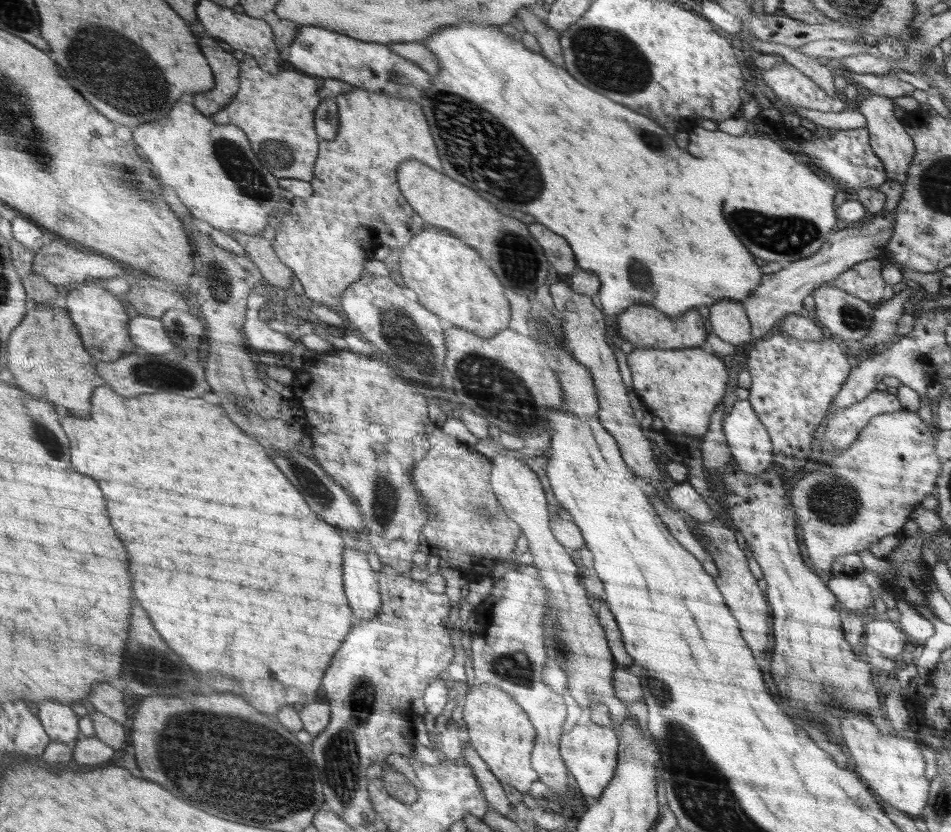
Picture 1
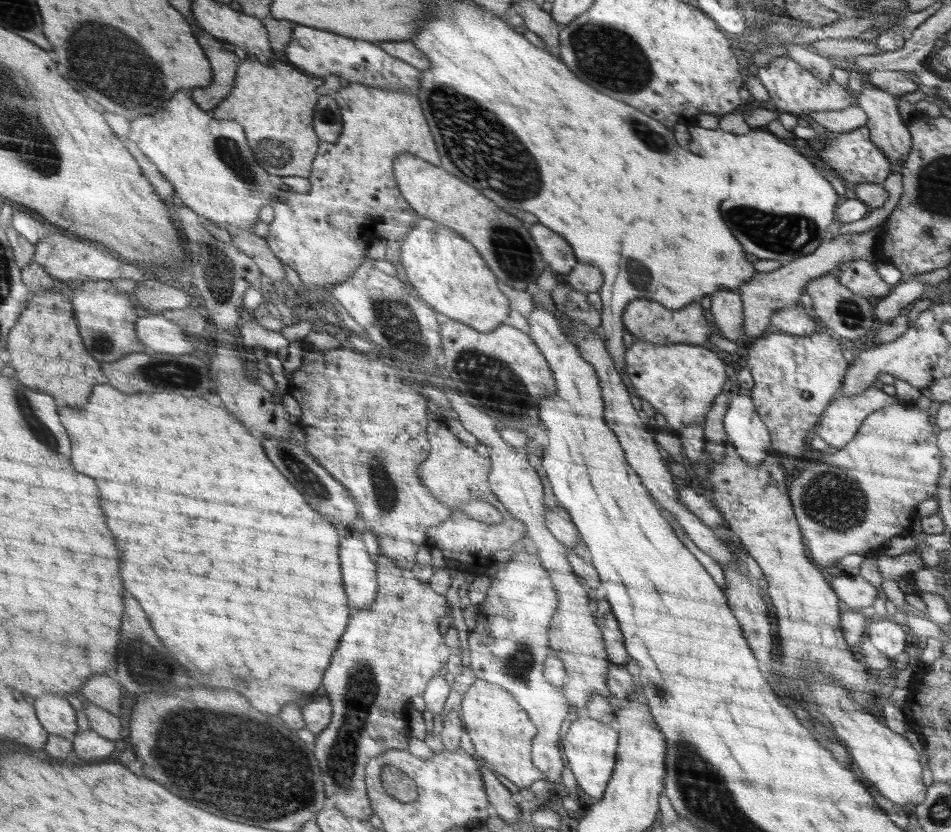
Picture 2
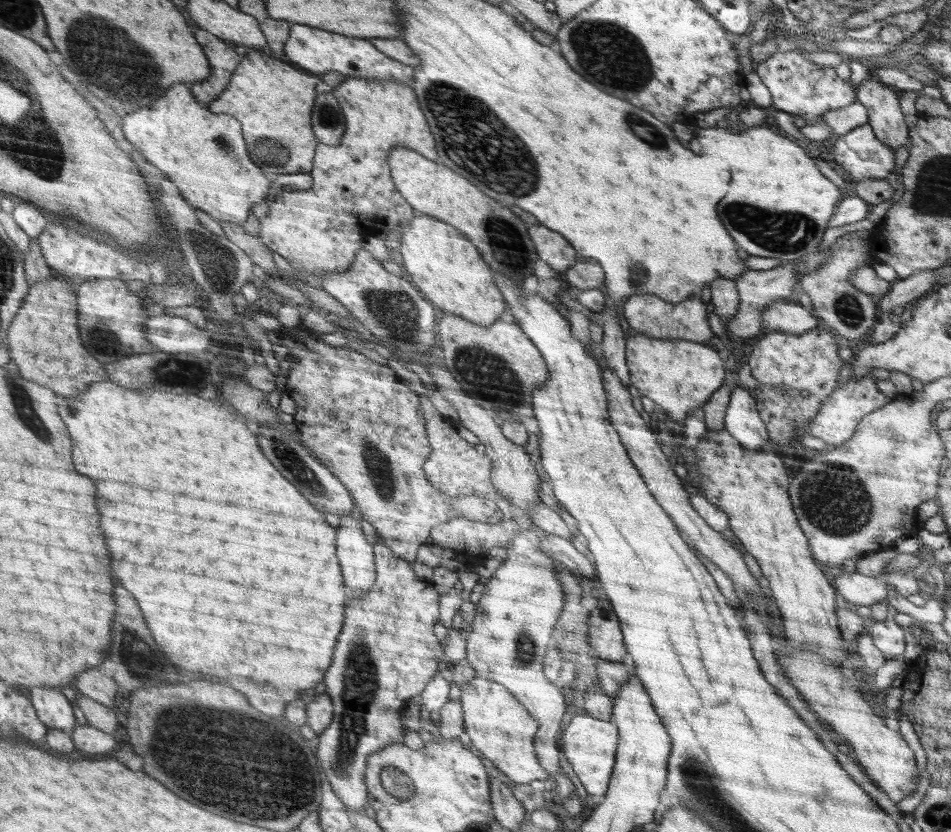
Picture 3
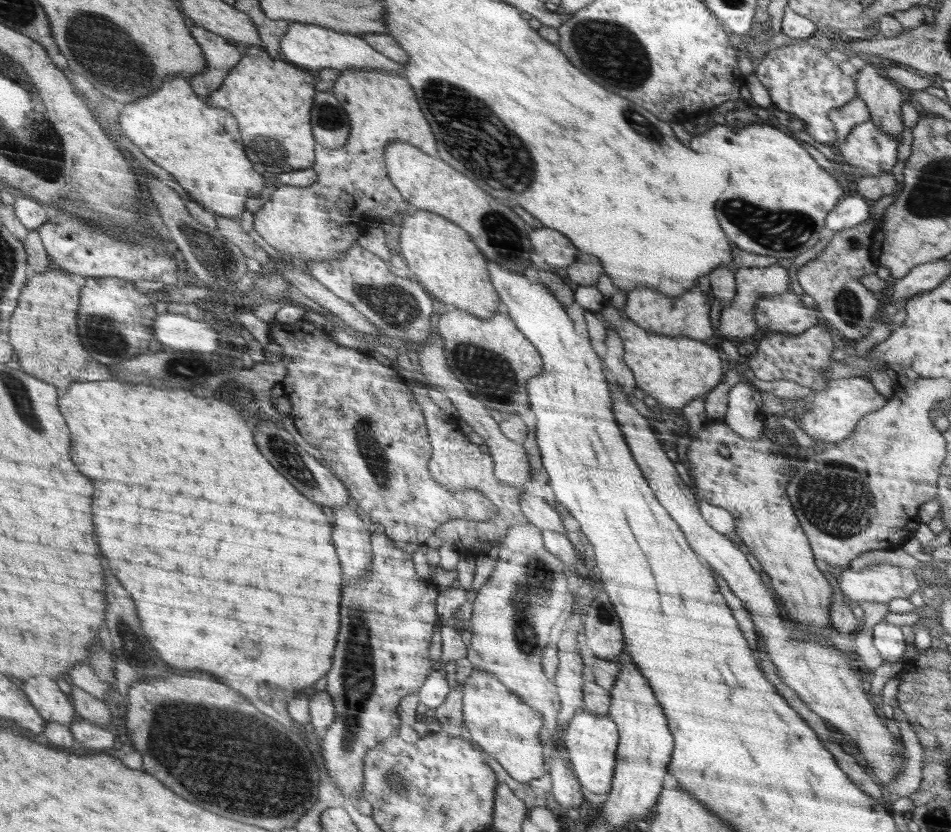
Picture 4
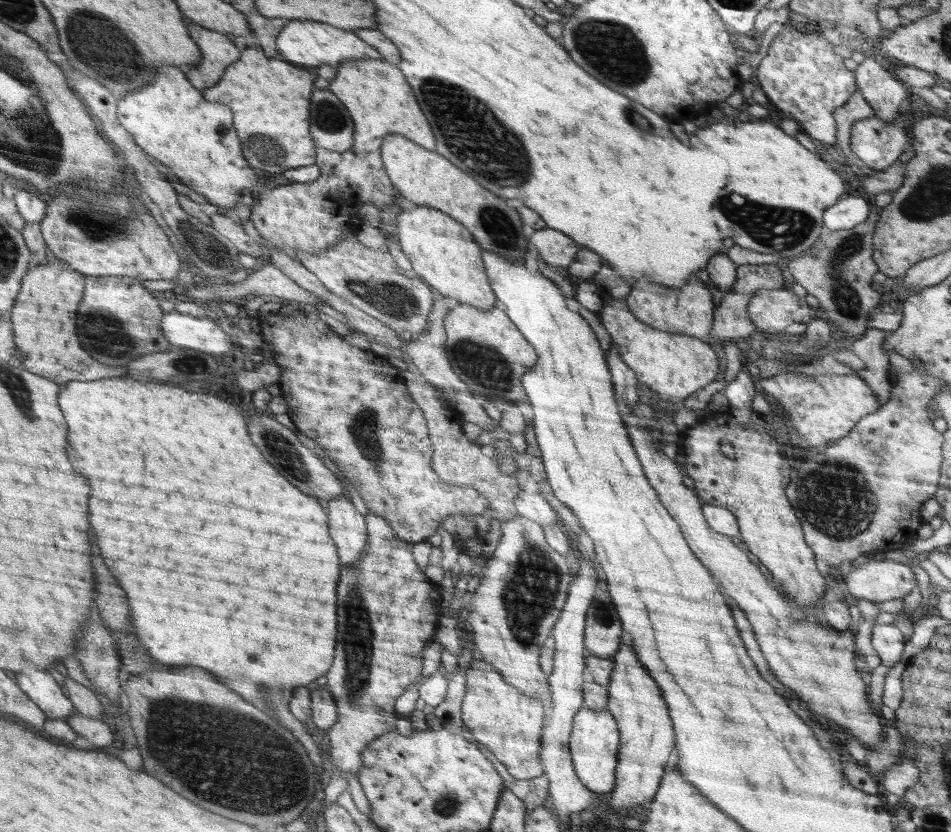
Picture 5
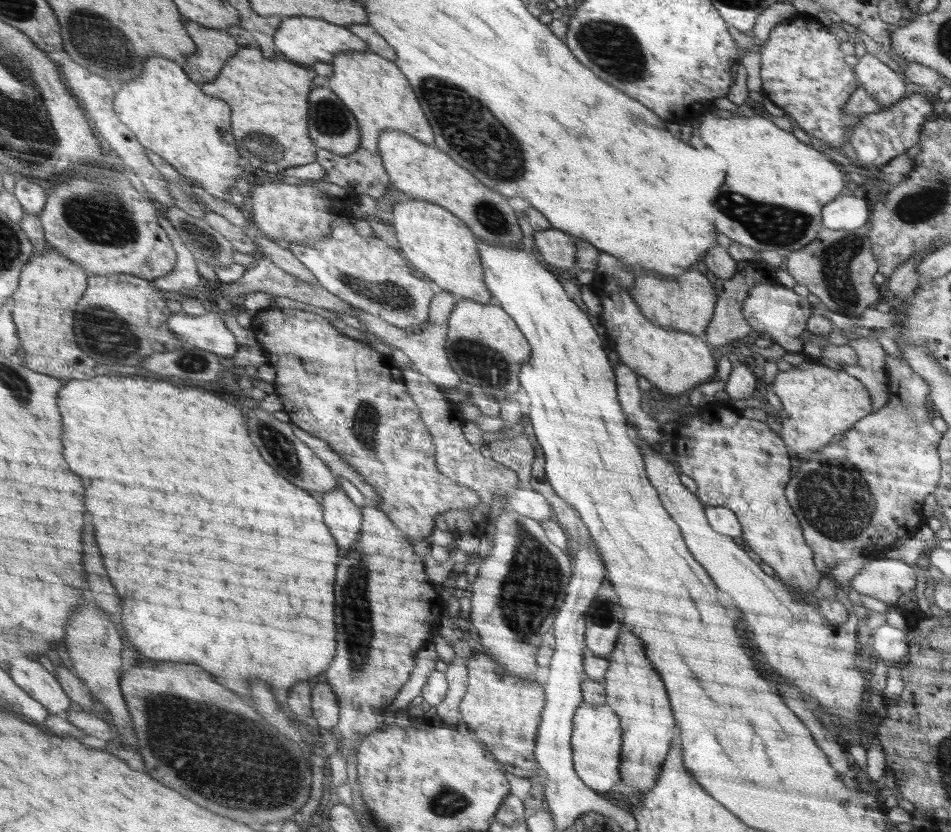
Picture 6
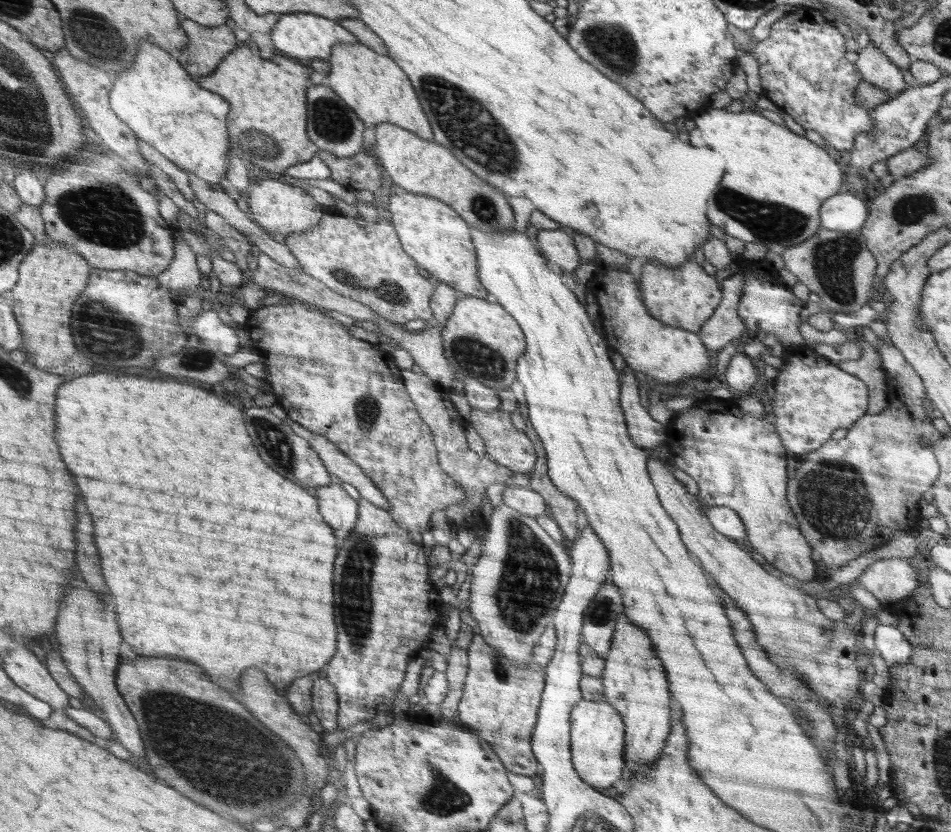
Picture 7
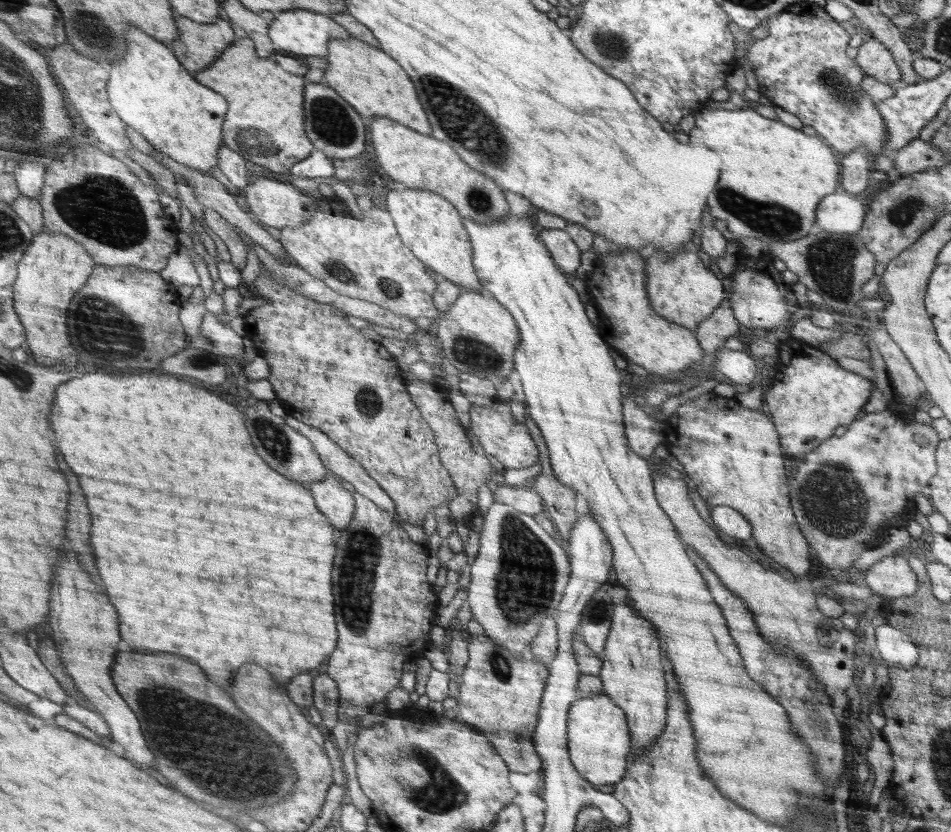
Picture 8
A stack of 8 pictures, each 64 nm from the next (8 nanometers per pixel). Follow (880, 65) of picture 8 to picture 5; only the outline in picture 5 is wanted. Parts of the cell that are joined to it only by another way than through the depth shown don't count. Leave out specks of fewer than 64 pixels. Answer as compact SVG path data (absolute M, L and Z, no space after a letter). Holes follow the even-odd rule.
M866 57L854 71L859 93L873 107L874 116L885 122L893 122L900 112L900 102L908 96L904 82L886 72L874 58Z

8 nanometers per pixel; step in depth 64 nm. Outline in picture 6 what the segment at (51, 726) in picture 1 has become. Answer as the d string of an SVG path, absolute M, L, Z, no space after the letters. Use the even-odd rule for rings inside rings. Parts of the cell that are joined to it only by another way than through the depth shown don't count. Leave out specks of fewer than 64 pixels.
M22 658L18 660L18 664L12 666L12 676L22 688L26 689L26 692L47 706L51 715L69 712L76 708L59 678L46 670L40 662L32 658Z

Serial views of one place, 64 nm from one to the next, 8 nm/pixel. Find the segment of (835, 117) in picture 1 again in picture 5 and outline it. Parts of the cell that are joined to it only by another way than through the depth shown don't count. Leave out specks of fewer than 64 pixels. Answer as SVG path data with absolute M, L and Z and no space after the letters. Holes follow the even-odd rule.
M855 92L849 99L849 102L836 110L837 135L838 142L836 147L846 157L846 163L856 164L864 173L872 175L875 173L869 166L866 166L860 158L850 150L851 126L859 120L874 116L874 109L866 102L866 99L859 93Z

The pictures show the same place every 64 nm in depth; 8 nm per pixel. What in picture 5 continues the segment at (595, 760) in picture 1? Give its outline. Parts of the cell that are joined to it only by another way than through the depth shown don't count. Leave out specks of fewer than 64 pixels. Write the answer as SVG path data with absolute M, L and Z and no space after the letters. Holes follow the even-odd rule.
M584 706L574 715L572 734L569 736L569 749L573 767L582 784L591 792L610 794L616 786L617 760L620 757L621 735L613 713L608 710L596 712Z

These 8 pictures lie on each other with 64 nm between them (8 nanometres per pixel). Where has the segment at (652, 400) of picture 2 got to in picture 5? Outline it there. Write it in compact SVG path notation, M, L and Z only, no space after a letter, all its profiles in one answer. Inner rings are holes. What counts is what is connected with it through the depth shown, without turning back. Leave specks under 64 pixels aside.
M624 299L604 301L598 316L602 326L612 337L612 343L618 346L622 362L636 374L637 382L646 384L651 391L657 392L663 401L682 403L696 390L708 387L710 382L716 380L720 372L718 358L712 348L702 340L687 335L670 334L644 324L630 312Z

